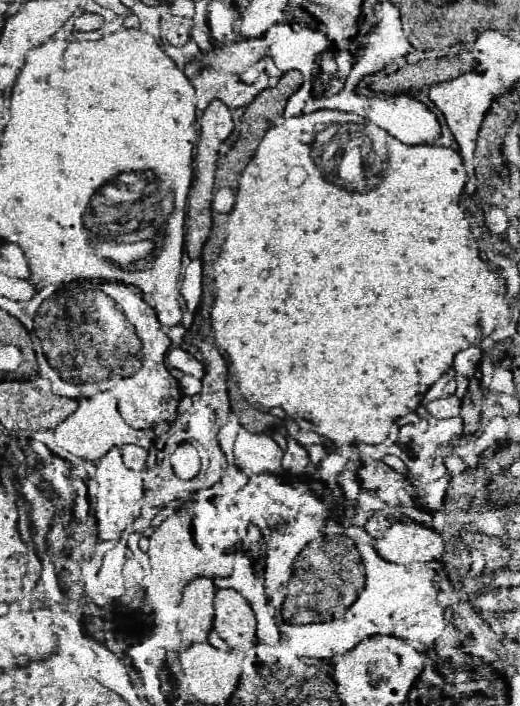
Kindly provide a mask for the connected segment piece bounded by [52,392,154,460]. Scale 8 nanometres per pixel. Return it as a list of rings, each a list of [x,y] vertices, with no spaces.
[[[96,392],[90,398],[82,398],[78,408],[52,430],[52,442],[64,450],[66,454],[74,458],[86,458],[86,460],[100,460],[112,446],[124,446],[134,444],[140,448],[146,448],[148,442],[154,438],[152,428],[132,430],[120,420],[116,400],[110,392]]]

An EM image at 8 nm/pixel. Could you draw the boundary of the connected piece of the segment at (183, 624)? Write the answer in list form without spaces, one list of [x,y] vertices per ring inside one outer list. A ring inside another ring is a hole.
[[[198,576],[194,578],[178,604],[178,630],[182,636],[182,646],[192,644],[194,640],[204,638],[210,632],[214,618],[214,584],[212,578]]]

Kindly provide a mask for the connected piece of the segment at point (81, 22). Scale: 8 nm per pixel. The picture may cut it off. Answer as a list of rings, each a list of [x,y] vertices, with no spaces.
[[[78,12],[72,18],[72,26],[74,30],[84,30],[84,32],[94,32],[102,26],[102,16],[98,14],[86,14],[86,12]]]

